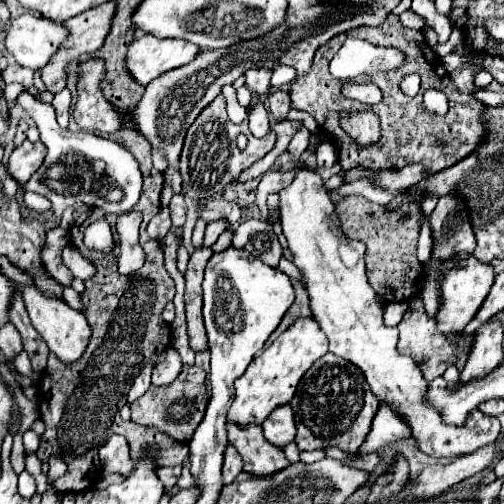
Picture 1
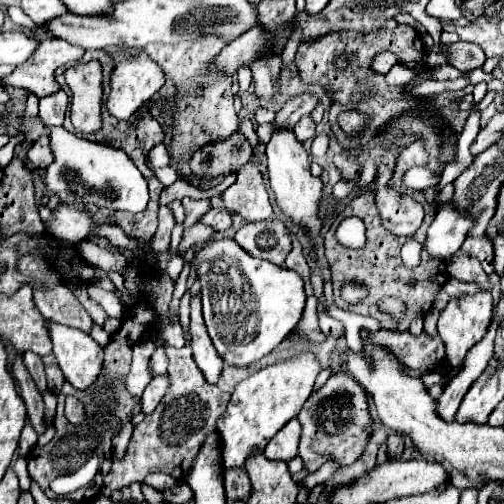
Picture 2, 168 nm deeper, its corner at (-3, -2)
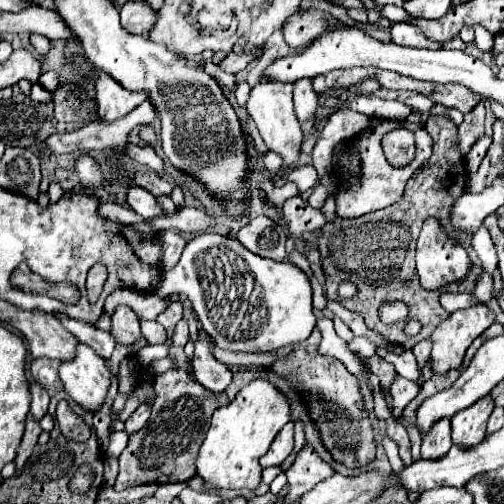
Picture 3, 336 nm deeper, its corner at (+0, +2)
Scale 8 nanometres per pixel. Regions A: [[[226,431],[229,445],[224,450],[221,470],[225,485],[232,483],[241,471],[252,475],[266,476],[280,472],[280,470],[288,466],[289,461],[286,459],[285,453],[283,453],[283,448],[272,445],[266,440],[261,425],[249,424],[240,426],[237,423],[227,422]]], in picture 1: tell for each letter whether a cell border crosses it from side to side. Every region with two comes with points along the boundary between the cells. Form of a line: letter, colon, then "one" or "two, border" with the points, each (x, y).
A: two, border (229, 444), (233, 446), (240, 456), (243, 470)

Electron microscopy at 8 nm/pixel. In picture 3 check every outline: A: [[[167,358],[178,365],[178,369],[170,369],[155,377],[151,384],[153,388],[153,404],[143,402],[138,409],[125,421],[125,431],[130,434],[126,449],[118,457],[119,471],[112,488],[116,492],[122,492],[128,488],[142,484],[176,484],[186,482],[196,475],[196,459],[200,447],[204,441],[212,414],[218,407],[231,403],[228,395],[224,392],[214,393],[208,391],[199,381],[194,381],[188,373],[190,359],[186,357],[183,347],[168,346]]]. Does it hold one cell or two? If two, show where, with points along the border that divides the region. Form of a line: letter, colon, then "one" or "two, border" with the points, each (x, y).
A: two, border (151, 404), (150, 414), (143, 426), (130, 434)

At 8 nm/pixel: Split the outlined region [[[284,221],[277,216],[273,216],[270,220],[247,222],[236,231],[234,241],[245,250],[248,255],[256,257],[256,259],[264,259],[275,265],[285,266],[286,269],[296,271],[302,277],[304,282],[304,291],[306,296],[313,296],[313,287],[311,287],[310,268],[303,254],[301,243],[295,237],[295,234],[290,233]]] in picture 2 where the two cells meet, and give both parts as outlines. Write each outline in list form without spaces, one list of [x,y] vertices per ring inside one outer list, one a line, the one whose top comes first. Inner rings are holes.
[[[273,216],[266,221],[247,222],[241,229],[236,231],[234,241],[248,255],[256,257],[256,259],[267,260],[275,265],[284,266],[285,258],[292,250],[292,238],[289,229],[287,229],[283,222],[277,216]]]
[[[290,234],[292,238],[292,250],[285,258],[284,266],[286,269],[296,271],[302,277],[304,282],[304,291],[306,296],[313,296],[313,287],[311,287],[310,268],[303,254],[301,243],[295,237],[295,234]]]

